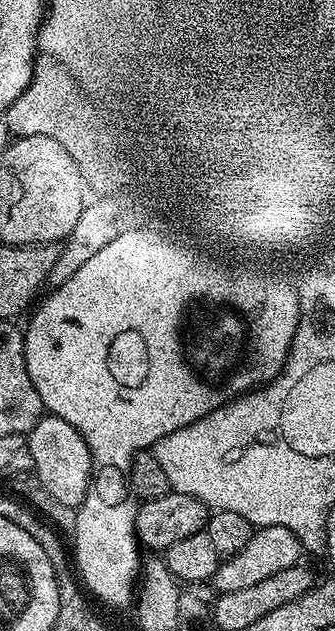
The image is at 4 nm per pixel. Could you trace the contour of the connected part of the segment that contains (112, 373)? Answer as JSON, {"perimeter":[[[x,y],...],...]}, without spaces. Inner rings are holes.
{"perimeter":[[[137,226],[131,228],[126,234],[114,238],[114,242],[102,246],[102,250],[98,250],[98,254],[90,258],[90,262],[85,262],[78,270],[78,274],[74,274],[74,278],[66,278],[64,285],[60,288],[52,288],[45,295],[35,305],[31,313],[32,321],[24,328],[26,370],[30,374],[30,382],[34,382],[34,390],[38,390],[38,398],[42,398],[45,409],[51,415],[70,422],[70,426],[74,426],[74,430],[82,434],[92,455],[92,467],[99,473],[98,480],[108,484],[108,488],[89,487],[88,499],[81,502],[80,507],[75,509],[76,558],[74,554],[74,568],[83,587],[92,596],[96,595],[102,603],[109,604],[112,608],[124,608],[127,604],[129,607],[133,603],[138,592],[138,577],[142,571],[142,545],[136,539],[138,501],[132,495],[132,487],[128,484],[128,471],[132,465],[132,457],[137,452],[151,449],[166,434],[174,434],[174,430],[182,430],[182,426],[190,426],[198,418],[210,414],[215,408],[220,408],[229,400],[235,400],[236,397],[243,396],[275,380],[288,361],[288,351],[292,349],[292,339],[298,330],[300,321],[300,299],[296,293],[297,285],[291,284],[286,277],[279,276],[276,272],[267,272],[264,268],[255,268],[252,264],[239,264],[236,260],[223,260],[220,256],[207,256],[204,252],[192,252],[196,250],[175,239],[167,240],[166,237],[164,232],[155,232],[150,226],[144,226],[144,228]]]}

